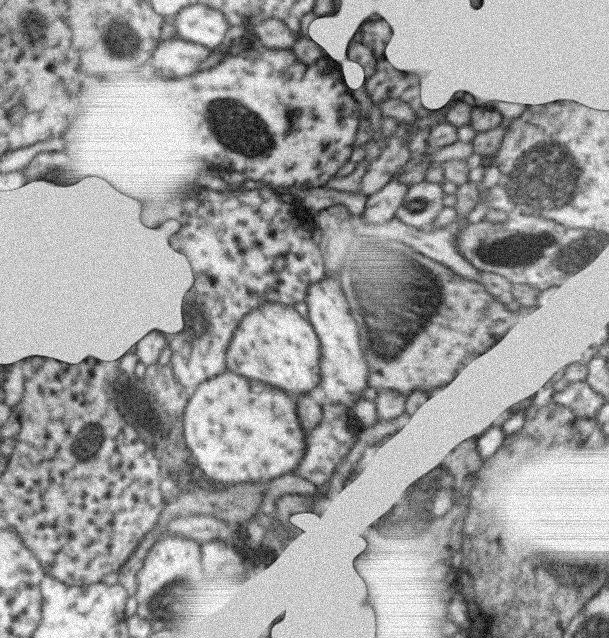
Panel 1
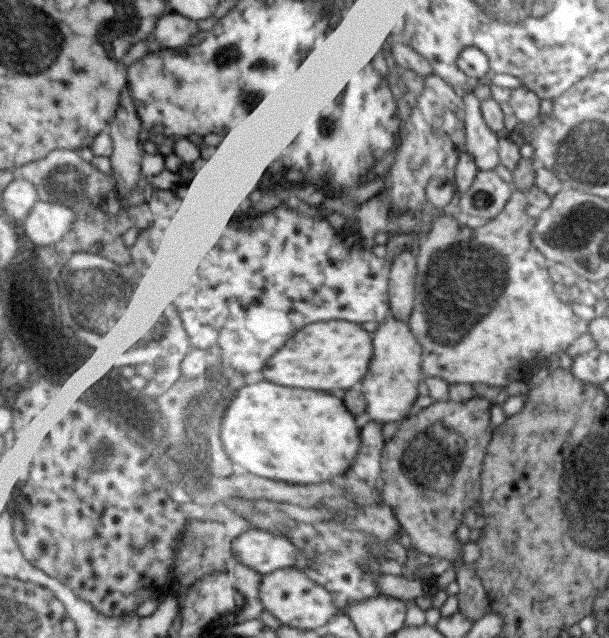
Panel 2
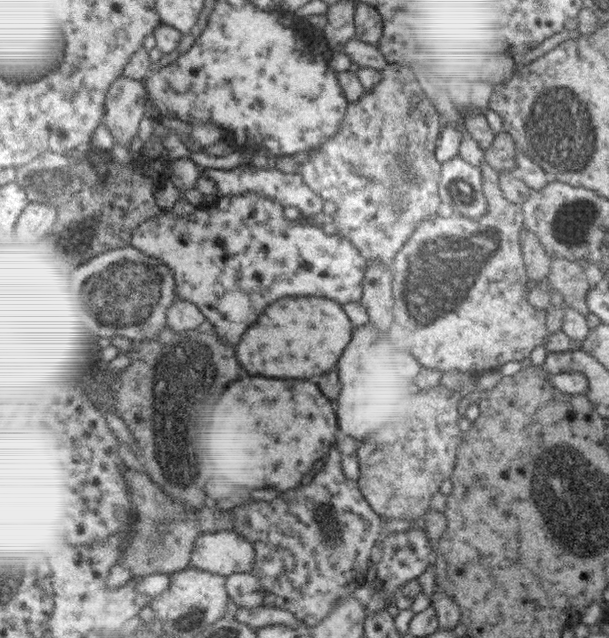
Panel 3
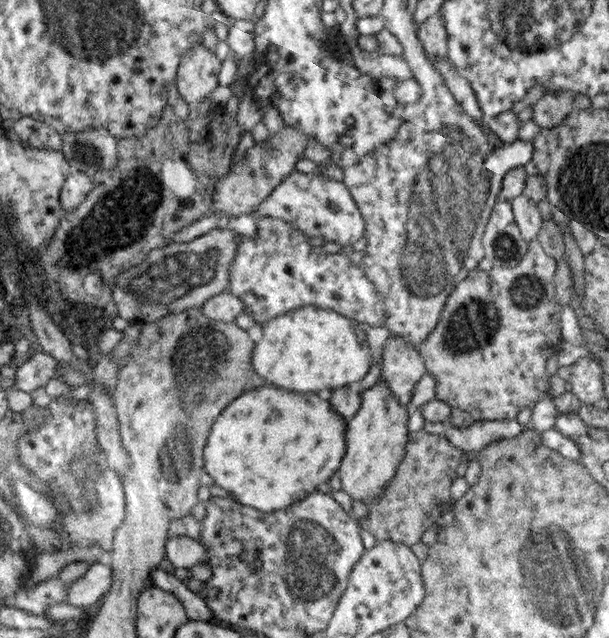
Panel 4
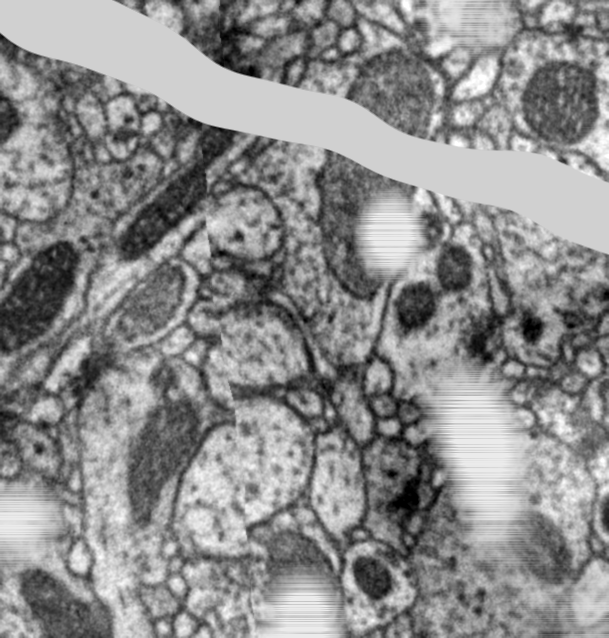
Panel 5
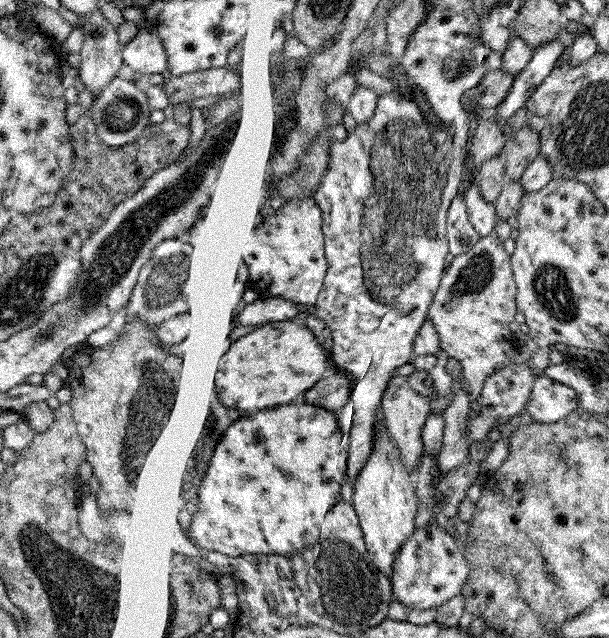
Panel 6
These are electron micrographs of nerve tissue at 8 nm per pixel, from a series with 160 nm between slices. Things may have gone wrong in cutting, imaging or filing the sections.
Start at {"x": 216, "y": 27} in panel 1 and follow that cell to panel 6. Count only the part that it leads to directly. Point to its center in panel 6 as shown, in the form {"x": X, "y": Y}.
{"x": 145, "y": 52}

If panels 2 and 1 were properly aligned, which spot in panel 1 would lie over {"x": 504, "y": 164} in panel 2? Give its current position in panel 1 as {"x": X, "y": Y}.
{"x": 454, "y": 177}

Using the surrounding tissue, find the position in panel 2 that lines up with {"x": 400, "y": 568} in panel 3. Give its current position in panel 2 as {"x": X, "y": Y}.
{"x": 432, "y": 575}

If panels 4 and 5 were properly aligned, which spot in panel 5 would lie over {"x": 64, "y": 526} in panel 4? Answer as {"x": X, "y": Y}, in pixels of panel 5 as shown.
{"x": 46, "y": 625}

